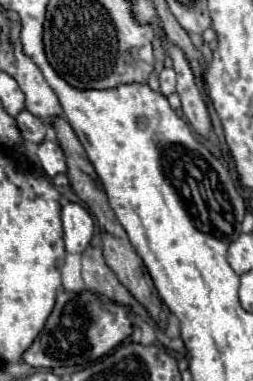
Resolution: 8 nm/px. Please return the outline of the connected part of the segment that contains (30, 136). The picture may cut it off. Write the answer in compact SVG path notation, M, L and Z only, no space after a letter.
M21 111L17 115L17 127L27 143L39 145L45 139L45 131L47 131L45 123L41 119L37 119L35 115L31 115L29 111Z

